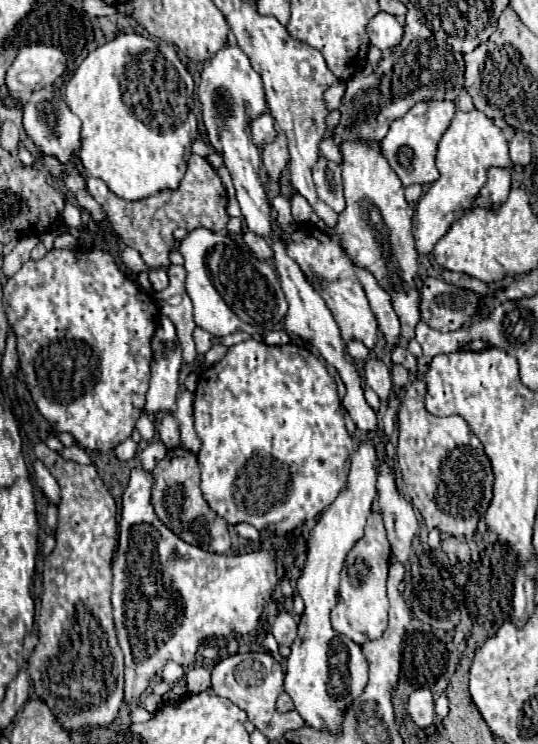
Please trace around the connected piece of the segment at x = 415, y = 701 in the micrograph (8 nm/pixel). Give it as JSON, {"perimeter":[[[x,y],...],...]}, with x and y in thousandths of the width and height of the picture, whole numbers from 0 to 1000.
{"perimeter":[[[794,925],[771,927],[760,938],[760,949],[757,949],[760,962],[768,965],[768,970],[783,978],[801,976],[809,968],[809,954],[805,954],[805,935]]]}

